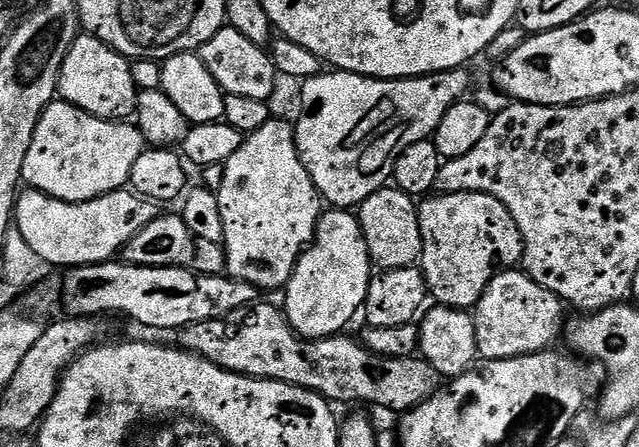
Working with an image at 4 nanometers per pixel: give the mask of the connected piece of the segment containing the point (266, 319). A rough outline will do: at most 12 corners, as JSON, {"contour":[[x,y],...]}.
{"contour":[[258,300],[180,331],[236,374],[330,403],[422,406],[442,385],[424,358],[356,337],[301,338]]}

